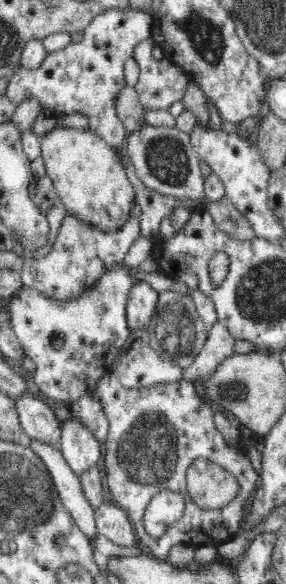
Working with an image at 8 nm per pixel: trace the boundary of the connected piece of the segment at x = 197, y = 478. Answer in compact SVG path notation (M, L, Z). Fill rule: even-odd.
M194 461L185 475L190 498L203 510L213 510L234 500L239 491L238 481L211 463Z

